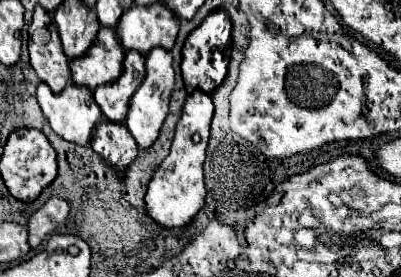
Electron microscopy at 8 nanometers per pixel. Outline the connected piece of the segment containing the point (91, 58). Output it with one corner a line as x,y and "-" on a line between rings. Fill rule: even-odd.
101,28
87,54
69,62
73,84
95,90
97,86
115,82
123,70
123,56
125,50
117,42
115,30

